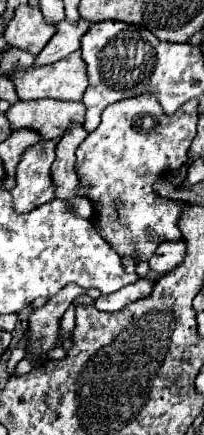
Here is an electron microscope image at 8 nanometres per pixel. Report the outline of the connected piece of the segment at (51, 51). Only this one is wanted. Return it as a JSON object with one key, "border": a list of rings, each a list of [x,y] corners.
{"border":[[[80,18],[80,24],[72,24],[68,20],[62,20],[58,24],[58,30],[52,36],[50,44],[44,46],[44,50],[38,54],[34,66],[58,62],[58,60],[66,58],[68,54],[76,52],[80,48],[80,38],[86,34],[88,28],[90,28],[90,22],[84,20],[84,18]]]}

